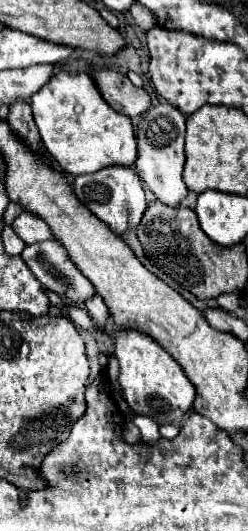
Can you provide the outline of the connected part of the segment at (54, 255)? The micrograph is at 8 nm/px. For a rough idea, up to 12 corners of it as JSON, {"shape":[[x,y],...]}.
{"shape":[[57,241],[25,245],[33,275],[65,303],[95,293]]}

